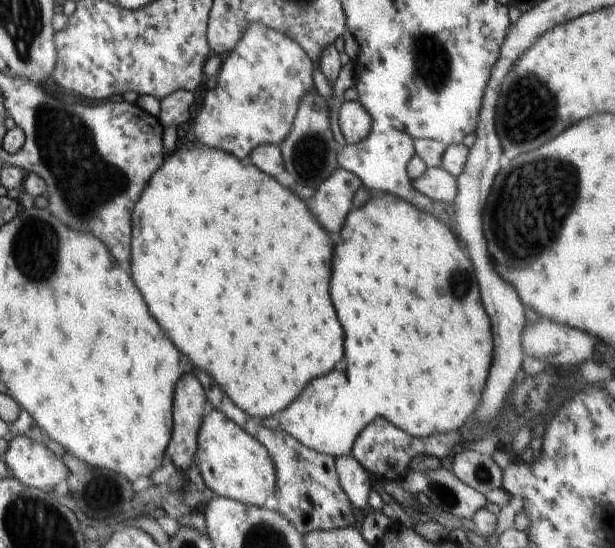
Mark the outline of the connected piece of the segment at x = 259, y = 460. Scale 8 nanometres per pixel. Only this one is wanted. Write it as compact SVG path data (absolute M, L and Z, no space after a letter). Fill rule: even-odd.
M213 410L204 417L197 439L195 463L204 484L215 495L257 507L271 504L275 493L275 465L267 449L221 411Z

